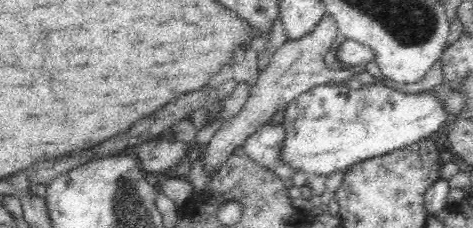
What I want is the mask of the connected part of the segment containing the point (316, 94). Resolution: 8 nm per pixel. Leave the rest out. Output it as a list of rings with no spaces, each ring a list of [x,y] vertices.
[[[376,82],[355,90],[346,85],[314,86],[286,106],[281,123],[286,136],[280,161],[309,176],[328,176],[363,160],[435,136],[449,121],[448,114],[441,100],[431,91],[404,93]]]

